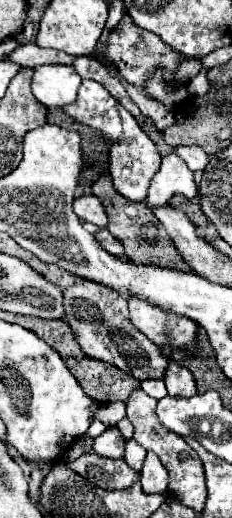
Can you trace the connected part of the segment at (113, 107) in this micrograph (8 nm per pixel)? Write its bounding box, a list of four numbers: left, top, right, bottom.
[64,79,160,201]

